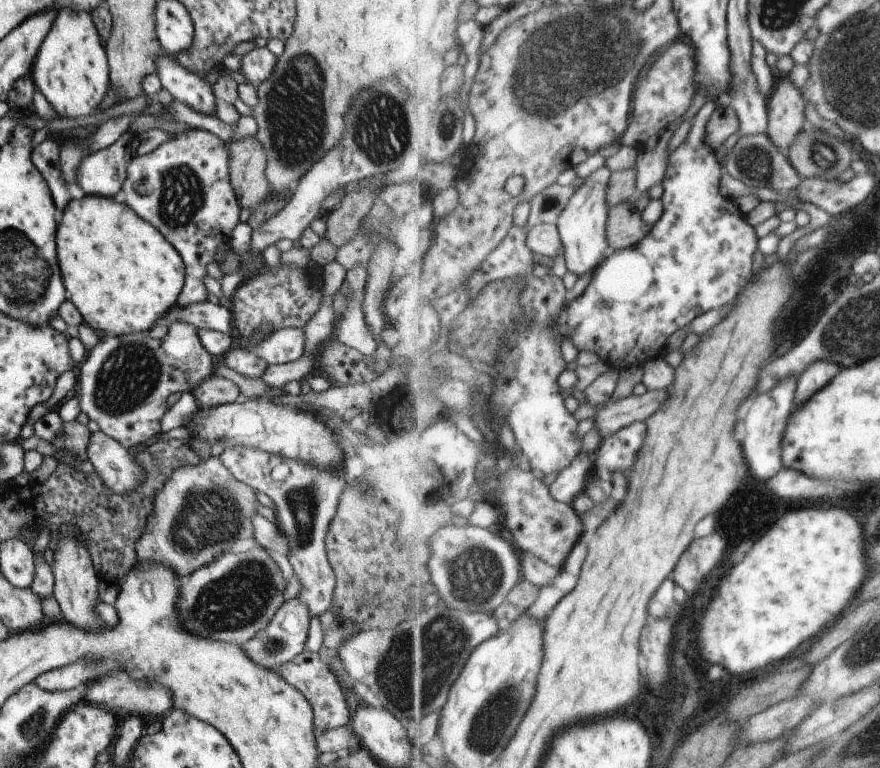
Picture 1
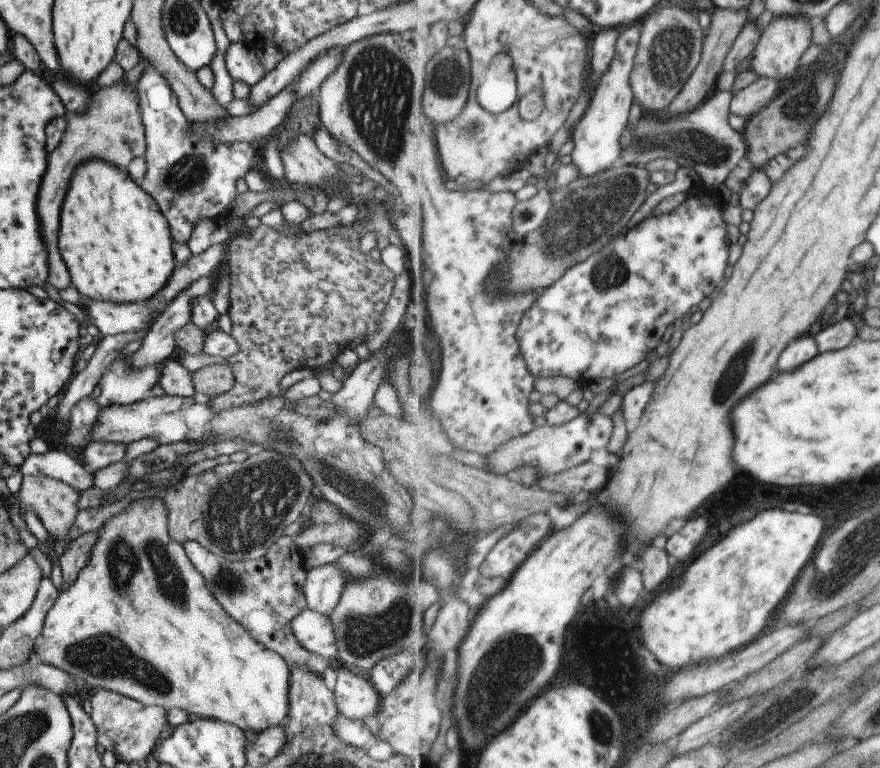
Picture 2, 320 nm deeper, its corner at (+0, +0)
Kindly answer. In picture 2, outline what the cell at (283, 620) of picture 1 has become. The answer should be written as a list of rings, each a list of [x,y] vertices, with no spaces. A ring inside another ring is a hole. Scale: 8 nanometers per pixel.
[[[333,563],[307,570],[302,590],[306,608],[325,617],[337,604],[345,581],[346,576]]]

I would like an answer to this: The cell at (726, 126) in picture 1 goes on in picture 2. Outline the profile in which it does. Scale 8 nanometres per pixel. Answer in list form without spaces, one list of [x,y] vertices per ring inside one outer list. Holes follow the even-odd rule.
[[[758,77],[756,81],[735,94],[730,112],[749,120],[777,96],[780,81],[773,77]]]

